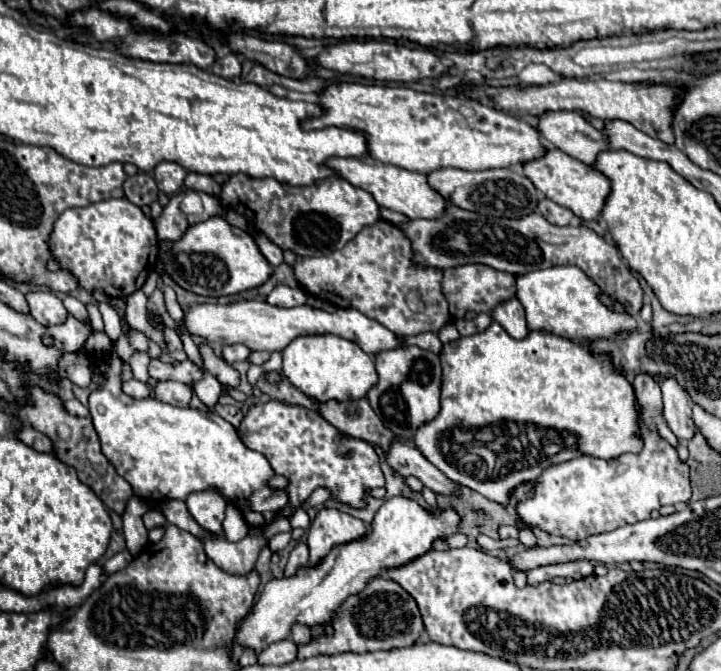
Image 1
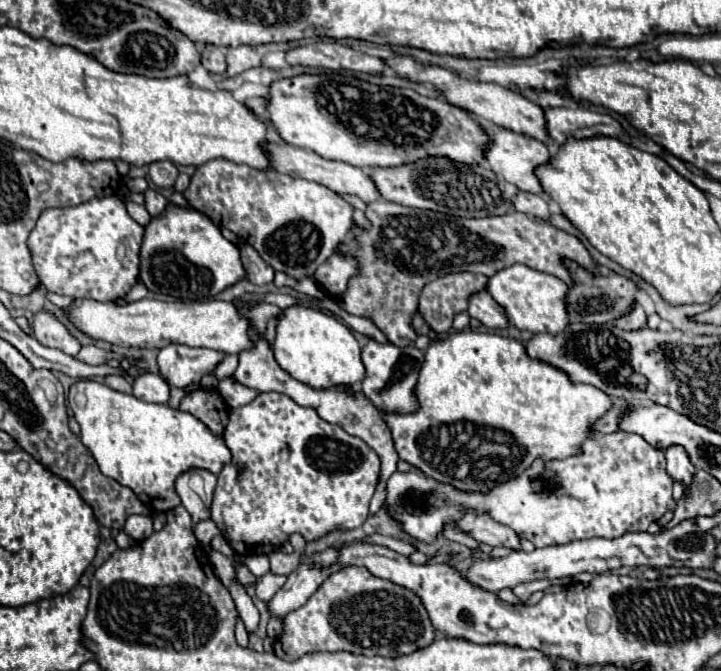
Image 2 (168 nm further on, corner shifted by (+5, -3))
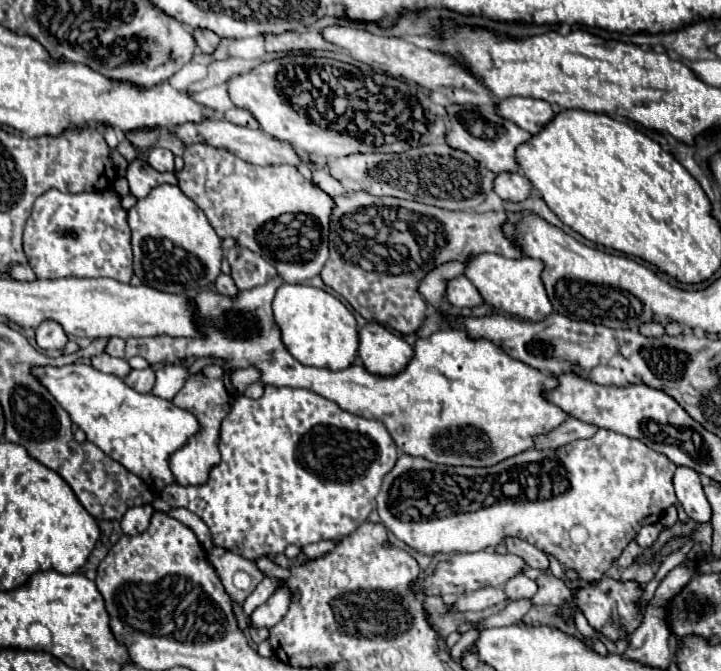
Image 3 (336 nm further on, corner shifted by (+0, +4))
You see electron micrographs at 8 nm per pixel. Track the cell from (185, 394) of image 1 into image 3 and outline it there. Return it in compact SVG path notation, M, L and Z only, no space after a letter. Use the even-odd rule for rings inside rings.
M145 368L145 370L131 370L125 378L125 384L141 394L151 392L153 384L155 384L155 372L153 368Z

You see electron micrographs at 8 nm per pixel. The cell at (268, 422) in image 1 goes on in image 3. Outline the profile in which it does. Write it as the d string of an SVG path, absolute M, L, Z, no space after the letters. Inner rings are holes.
M265 386L265 394L259 400L251 400L247 396L239 396L231 408L231 412L227 414L227 418L221 422L221 430L219 430L219 454L221 454L221 462L217 466L211 468L211 474L207 478L207 482L203 486L179 486L179 484L171 484L167 488L163 488L159 492L159 496L155 494L153 498L153 508L161 510L161 512L169 512L173 508L187 508L191 512L195 512L211 530L211 538L213 544L219 548L225 548L229 552L235 552L247 560L257 560L261 556L277 556L283 554L283 550L289 544L295 544L299 548L311 544L311 542L321 542L321 540L333 540L339 542L345 536L349 536L351 532L355 532L369 516L369 512L375 508L375 496L379 494L383 476L387 472L391 472L391 468L397 462L397 446L393 442L393 438L389 436L387 428L377 422L377 420L365 420L359 416L353 416L345 410L341 410L335 402L325 400L323 396L311 392L311 390L303 390L303 388L277 388L277 386Z

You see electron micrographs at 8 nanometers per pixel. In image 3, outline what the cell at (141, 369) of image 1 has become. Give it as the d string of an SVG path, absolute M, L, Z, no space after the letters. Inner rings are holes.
M11 264L7 274L15 280L35 280L35 274L27 264Z

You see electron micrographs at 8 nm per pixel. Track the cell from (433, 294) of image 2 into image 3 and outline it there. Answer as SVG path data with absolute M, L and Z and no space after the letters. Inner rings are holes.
M445 262L443 266L435 266L435 270L427 272L423 282L419 282L419 294L425 298L425 302L433 308L439 308L445 296L447 280L463 274L461 262Z

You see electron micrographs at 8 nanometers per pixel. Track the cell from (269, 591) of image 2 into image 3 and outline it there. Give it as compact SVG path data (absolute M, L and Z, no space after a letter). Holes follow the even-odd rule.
M263 578L261 584L257 584L257 588L247 596L247 600L243 602L243 612L249 616L257 606L265 604L265 600L275 592L279 580L277 578Z

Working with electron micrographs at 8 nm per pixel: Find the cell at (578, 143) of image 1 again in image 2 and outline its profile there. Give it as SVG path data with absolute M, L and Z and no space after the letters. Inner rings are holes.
M392 57L392 59L386 59L386 63L410 81L430 83L434 89L438 89L446 95L448 103L452 103L460 109L466 109L466 111L474 113L476 117L482 117L482 119L486 119L486 121L490 121L498 127L504 127L504 129L514 129L514 133L534 137L542 143L552 143L550 137L546 137L546 117L542 117L542 107L528 101L518 91L510 91L510 89L506 89L502 85L496 85L496 83L482 83L482 81L476 81L476 79L462 79L456 73L452 73L450 69L420 65L420 63L412 61L410 57Z

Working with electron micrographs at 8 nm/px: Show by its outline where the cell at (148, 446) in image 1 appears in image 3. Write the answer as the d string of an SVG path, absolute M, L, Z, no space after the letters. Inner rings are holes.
M87 364L33 366L31 374L71 416L71 422L87 434L89 442L139 476L153 492L161 492L175 482L169 470L169 456L199 430L199 422L191 412L153 394L139 394L121 378L103 374Z

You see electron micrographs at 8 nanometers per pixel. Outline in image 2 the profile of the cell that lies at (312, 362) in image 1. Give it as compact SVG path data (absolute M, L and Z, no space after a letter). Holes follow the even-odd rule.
M306 307L284 309L284 315L280 317L276 327L276 341L272 351L278 365L286 373L290 373L290 377L318 391L354 387L362 383L362 377L366 377L360 345L354 333L338 319L322 311L314 311Z

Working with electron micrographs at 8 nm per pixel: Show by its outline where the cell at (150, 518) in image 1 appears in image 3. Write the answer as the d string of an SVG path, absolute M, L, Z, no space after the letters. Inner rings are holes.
M135 506L129 508L127 514L121 518L121 528L125 534L141 534L151 520L153 506Z

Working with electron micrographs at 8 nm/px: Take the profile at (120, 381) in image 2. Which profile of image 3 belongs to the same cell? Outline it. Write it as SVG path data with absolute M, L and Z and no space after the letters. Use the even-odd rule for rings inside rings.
M99 354L99 356L93 356L91 358L91 366L101 370L101 372L107 372L107 374L115 374L119 378L125 378L131 370L131 366L127 364L127 360L123 358L113 358L109 354Z

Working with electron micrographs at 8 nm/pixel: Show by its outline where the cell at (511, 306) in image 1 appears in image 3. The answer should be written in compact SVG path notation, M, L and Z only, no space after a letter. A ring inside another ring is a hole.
M457 276L457 278L453 278L453 280L447 282L445 298L453 306L457 306L457 308L465 308L465 306L473 308L473 306L477 306L477 304L483 302L483 298L475 290L475 286L465 276Z

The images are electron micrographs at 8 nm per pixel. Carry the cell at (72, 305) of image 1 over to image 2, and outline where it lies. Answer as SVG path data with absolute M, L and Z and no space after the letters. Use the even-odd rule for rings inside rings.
M84 345L84 347L80 349L80 353L76 355L76 359L84 361L84 363L88 363L88 365L102 365L102 363L106 363L106 361L112 359L112 357L116 357L116 353L104 351L104 349L96 347L96 345Z

